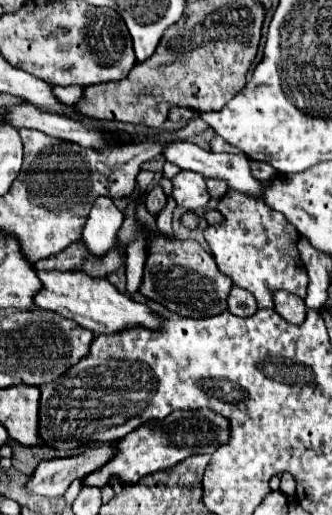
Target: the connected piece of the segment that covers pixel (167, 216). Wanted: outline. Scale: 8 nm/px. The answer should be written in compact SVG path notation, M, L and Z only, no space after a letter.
M169 197L165 209L163 209L161 215L157 217L157 229L159 229L159 233L161 233L163 237L173 237L173 231L171 231L171 213L173 213L175 207L177 207L177 203Z

